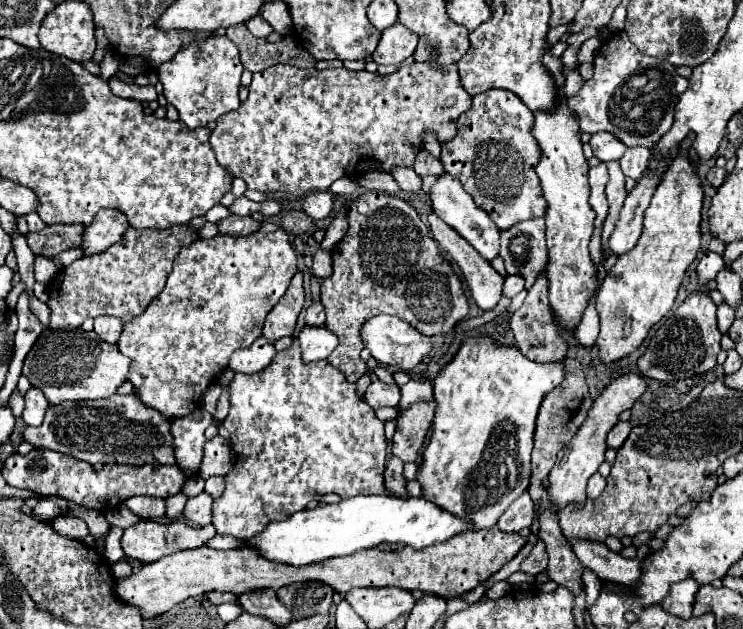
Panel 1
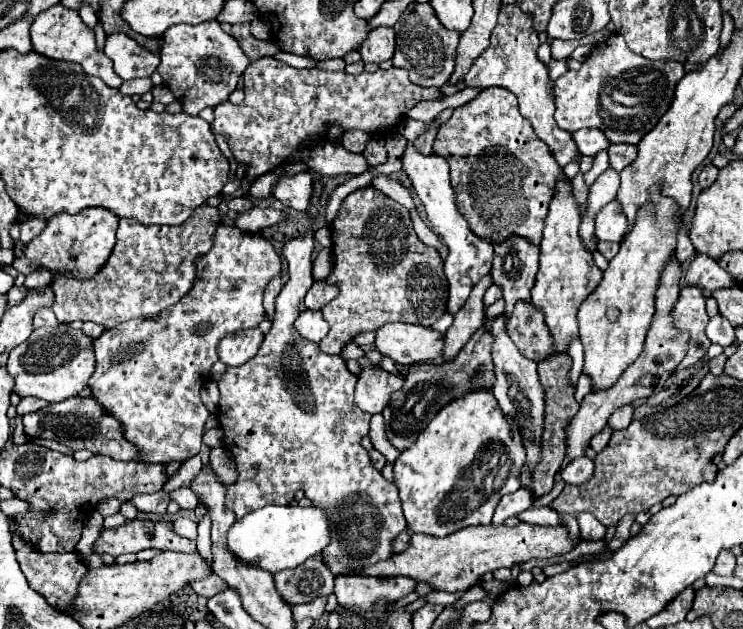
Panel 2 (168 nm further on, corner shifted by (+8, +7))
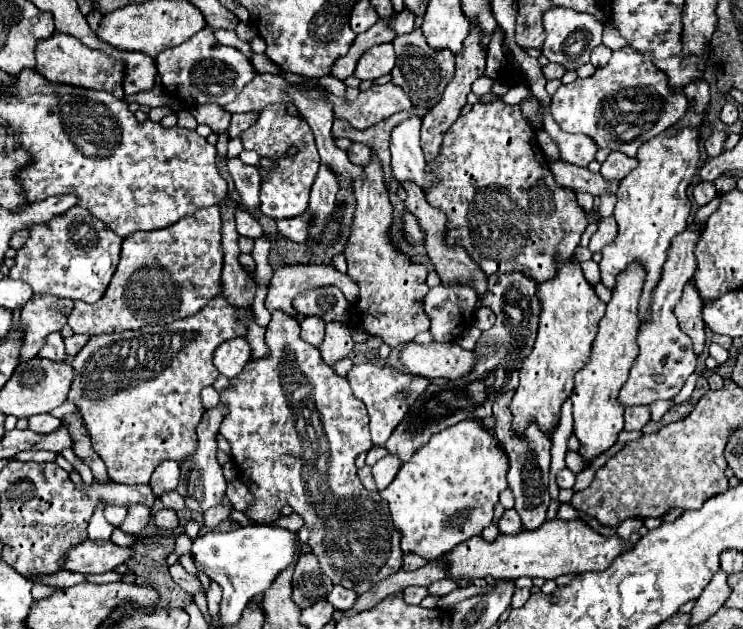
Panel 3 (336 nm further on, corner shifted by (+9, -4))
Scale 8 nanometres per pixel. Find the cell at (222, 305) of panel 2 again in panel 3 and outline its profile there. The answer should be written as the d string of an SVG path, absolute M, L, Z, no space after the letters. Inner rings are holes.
M221 292L195 316L173 322L163 330L159 330L159 326L143 326L139 330L91 336L85 348L71 362L75 368L75 382L71 384L69 400L77 404L93 448L107 464L107 472L113 482L147 484L151 472L163 460L183 462L187 456L197 452L199 440L195 436L195 426L205 412L201 404L201 390L213 384L219 376L213 364L215 348L231 338L245 336L251 318L253 310L235 308Z

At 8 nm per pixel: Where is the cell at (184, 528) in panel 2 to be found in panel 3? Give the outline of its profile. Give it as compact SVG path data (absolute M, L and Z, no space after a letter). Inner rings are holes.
M115 528L115 530L113 530L111 540L113 540L115 544L119 544L119 546L135 546L137 542L143 542L139 536L135 536L135 534L131 534L131 532L123 532L121 528Z

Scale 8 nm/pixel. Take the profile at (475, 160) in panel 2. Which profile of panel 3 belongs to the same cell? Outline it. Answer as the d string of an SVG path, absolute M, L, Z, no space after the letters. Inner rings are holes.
M501 100L473 104L471 112L459 116L445 132L439 156L427 166L439 176L439 184L427 192L427 202L447 214L447 242L461 244L487 276L519 270L535 282L543 282L555 276L555 258L569 260L579 246L579 238L587 228L585 212L577 204L571 188L555 184L547 160L543 160L543 152L539 152L535 132L521 116L519 106Z

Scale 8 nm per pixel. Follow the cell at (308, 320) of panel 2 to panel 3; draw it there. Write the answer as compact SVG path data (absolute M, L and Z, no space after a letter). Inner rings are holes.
M307 316L301 320L301 338L313 346L321 346L325 338L325 322L319 316Z

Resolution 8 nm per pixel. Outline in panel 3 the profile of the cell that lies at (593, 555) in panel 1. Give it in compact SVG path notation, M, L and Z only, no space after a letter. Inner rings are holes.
M505 510L503 518L499 520L499 532L503 534L519 534L523 530L523 524L521 524L521 518L515 510Z

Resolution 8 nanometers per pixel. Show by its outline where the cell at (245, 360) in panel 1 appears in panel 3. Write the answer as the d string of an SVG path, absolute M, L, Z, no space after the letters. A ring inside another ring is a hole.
M233 338L233 340L223 342L215 350L213 364L223 376L235 378L243 370L249 358L251 358L251 344L245 338Z

